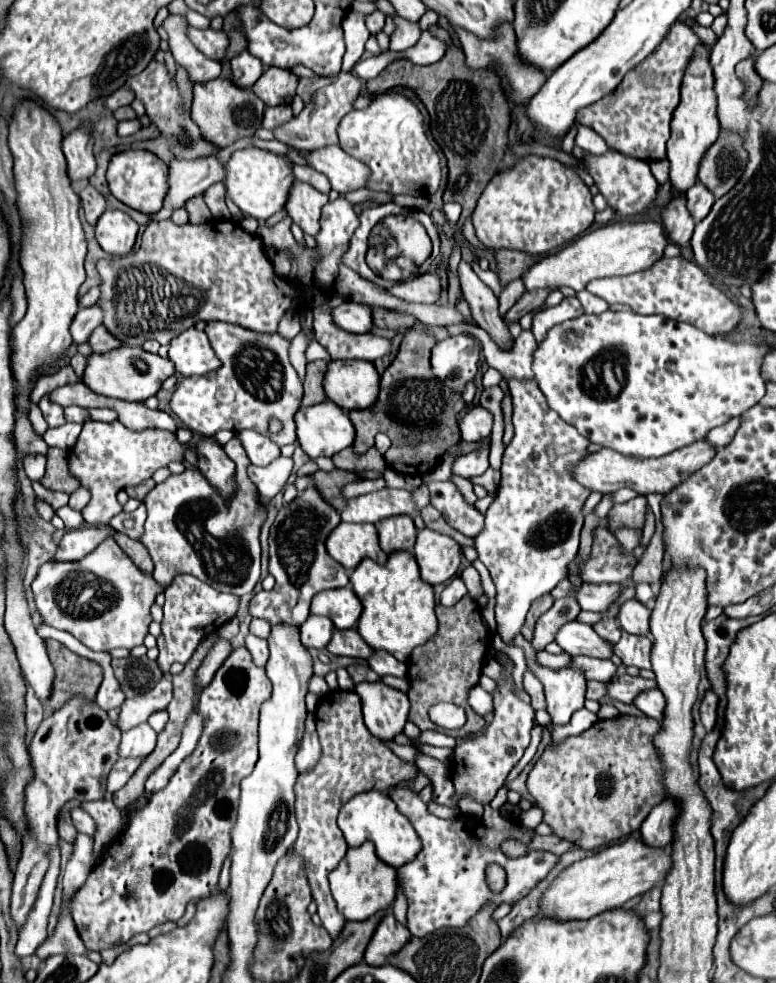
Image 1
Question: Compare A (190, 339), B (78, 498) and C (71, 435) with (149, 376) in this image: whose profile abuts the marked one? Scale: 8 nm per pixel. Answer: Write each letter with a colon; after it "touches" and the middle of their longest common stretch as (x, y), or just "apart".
A: touches (172, 364)
B: apart
C: apart

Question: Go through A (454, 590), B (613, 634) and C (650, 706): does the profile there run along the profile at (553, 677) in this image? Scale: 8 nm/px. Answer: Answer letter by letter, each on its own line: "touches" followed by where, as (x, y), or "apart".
A: apart
B: apart
C: apart

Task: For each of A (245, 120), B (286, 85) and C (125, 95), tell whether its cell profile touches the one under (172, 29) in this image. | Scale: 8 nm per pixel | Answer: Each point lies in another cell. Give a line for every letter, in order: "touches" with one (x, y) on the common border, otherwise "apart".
A: touches (208, 80)
B: apart
C: apart

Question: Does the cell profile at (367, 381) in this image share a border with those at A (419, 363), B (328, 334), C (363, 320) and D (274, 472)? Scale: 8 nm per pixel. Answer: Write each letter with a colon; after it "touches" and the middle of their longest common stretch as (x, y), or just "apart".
A: touches (374, 402)
B: touches (353, 359)
C: apart
D: apart

